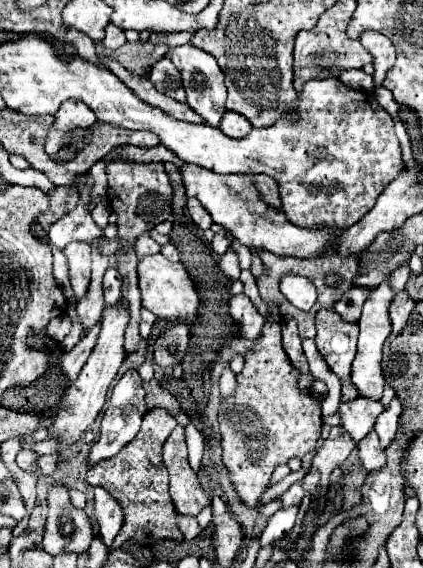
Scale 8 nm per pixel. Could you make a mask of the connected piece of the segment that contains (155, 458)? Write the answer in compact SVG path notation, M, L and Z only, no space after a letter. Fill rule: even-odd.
M150 410L144 420L134 442L124 446L114 458L100 460L92 468L88 468L86 482L90 486L102 486L110 492L110 496L122 506L124 524L116 538L116 548L126 540L136 540L144 544L154 544L158 540L182 540L182 532L178 530L176 508L168 494L168 474L166 466L162 466L162 446L170 432L178 422L166 410Z

